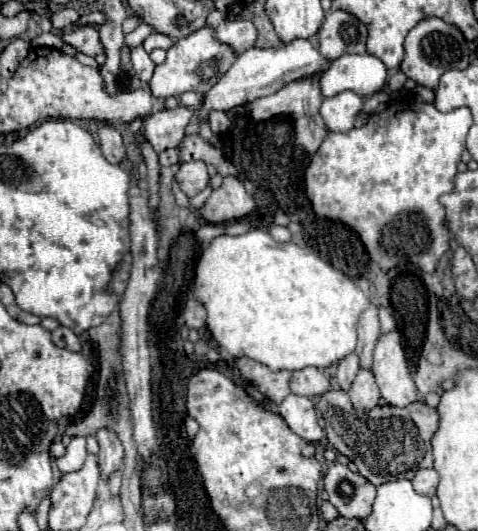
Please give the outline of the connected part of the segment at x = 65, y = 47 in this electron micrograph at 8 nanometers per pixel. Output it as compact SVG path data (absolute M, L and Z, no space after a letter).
M55 29L49 31L49 33L39 35L39 37L33 39L31 43L33 43L33 45L43 45L43 47L53 47L53 49L59 49L59 51L63 51L63 53L67 53L67 55L75 55L75 53L77 53L77 49L73 49L69 43L63 43L63 41L59 39L59 33L57 33Z

